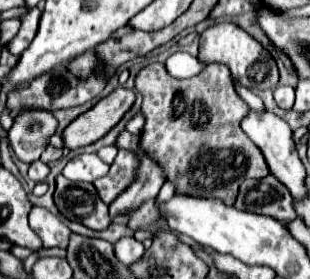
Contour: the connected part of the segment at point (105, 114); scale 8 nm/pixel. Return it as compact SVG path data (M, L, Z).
M117 87L111 95L101 99L87 113L79 115L63 131L65 147L79 149L99 141L103 135L109 133L111 127L115 127L123 119L123 115L133 107L133 103L135 103L135 93L125 87Z

